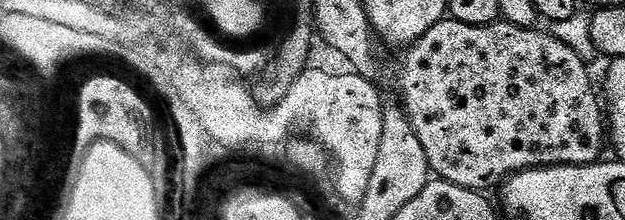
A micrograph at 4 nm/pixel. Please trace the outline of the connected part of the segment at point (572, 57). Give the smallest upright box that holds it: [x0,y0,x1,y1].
[399,17,605,192]

